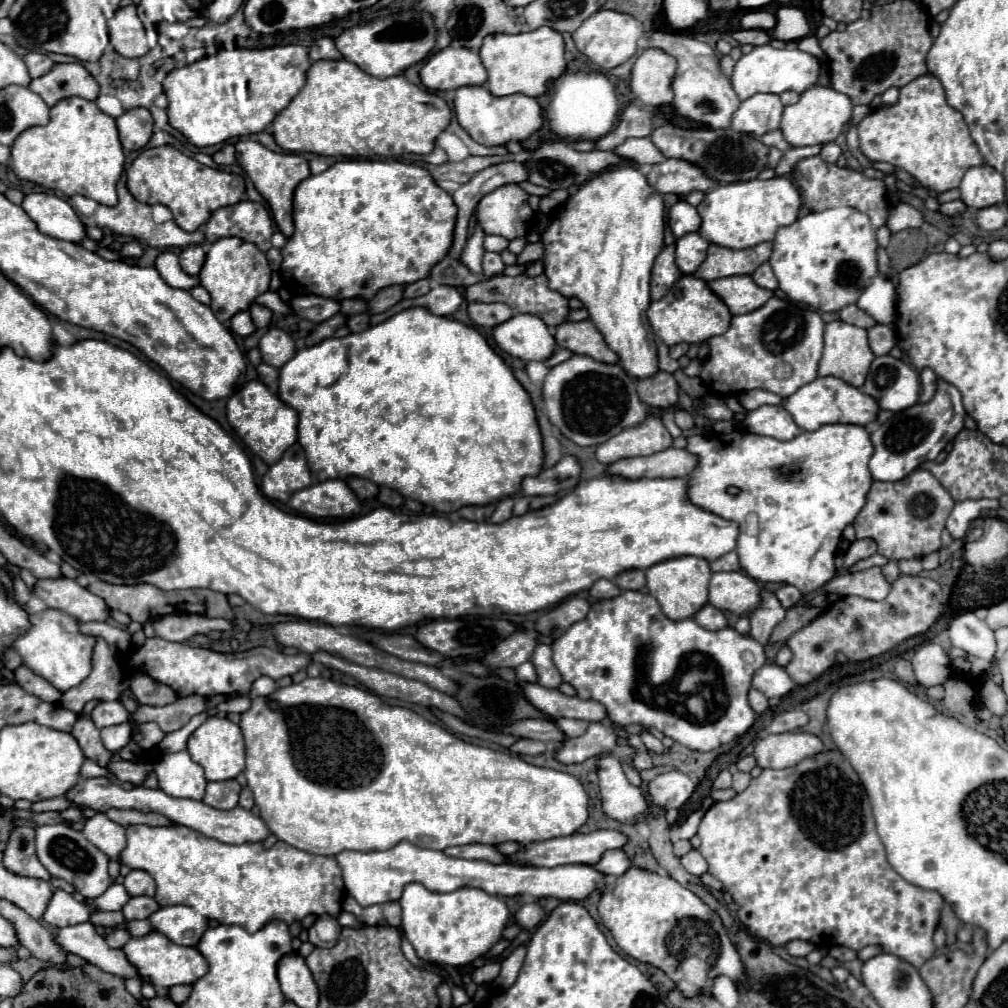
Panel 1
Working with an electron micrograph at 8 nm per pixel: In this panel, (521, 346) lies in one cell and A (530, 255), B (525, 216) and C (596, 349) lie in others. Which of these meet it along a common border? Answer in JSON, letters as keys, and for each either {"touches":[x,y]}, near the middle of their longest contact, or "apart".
{"A":"apart","B":"apart","C":{"touches":[554,338]}}

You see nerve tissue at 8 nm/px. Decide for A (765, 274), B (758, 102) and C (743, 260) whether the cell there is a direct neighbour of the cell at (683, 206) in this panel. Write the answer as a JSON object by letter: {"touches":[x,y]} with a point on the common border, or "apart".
{"A":"apart","B":"apart","C":"apart"}

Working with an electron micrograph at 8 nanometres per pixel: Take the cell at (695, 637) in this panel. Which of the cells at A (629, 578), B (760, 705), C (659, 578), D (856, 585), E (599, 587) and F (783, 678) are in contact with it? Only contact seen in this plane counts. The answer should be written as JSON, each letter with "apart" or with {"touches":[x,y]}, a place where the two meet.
{"A":{"touches":[630,590]},"B":{"touches":[749,704]},"C":{"touches":[665,613]},"D":"apart","E":{"touches":[610,598]},"F":{"touches":[755,671]}}

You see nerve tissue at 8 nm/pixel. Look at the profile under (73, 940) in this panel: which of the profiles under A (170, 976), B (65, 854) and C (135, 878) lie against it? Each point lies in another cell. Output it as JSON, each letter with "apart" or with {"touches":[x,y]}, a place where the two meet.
{"A":{"touches":[134,965]},"B":"apart","C":"apart"}

